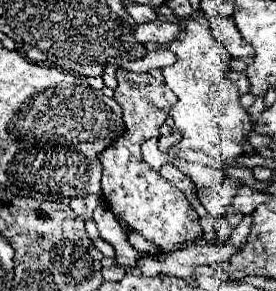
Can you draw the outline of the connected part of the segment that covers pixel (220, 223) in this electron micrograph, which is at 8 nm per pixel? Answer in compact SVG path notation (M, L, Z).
M215 217L215 229L217 229L217 239L221 239L223 243L227 243L227 239L233 233L233 227L223 217Z

